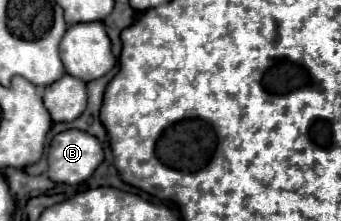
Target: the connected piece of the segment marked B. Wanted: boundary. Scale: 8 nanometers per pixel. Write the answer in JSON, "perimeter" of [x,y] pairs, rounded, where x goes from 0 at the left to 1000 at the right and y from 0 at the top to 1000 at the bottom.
{"perimeter":[[[199,584],[147,638],[141,801],[164,828],[229,837],[276,783],[299,719],[299,656],[276,611]]]}

